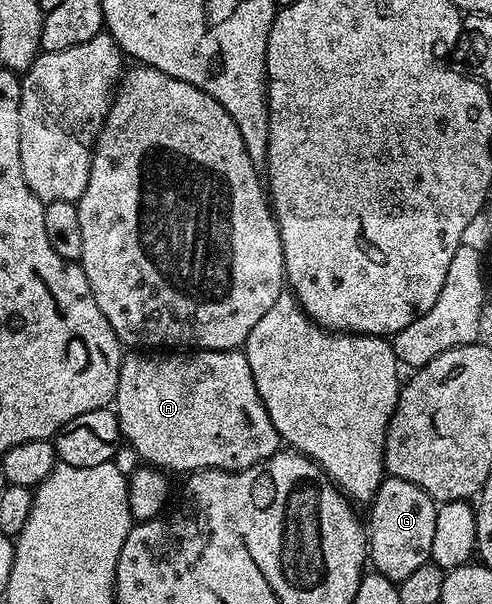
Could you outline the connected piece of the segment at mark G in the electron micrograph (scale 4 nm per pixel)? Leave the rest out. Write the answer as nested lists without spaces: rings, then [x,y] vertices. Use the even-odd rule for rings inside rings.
[[[386,476],[368,506],[367,557],[372,568],[388,581],[399,583],[419,567],[430,564],[438,508],[438,502],[429,497],[427,491],[415,487],[415,483]]]

